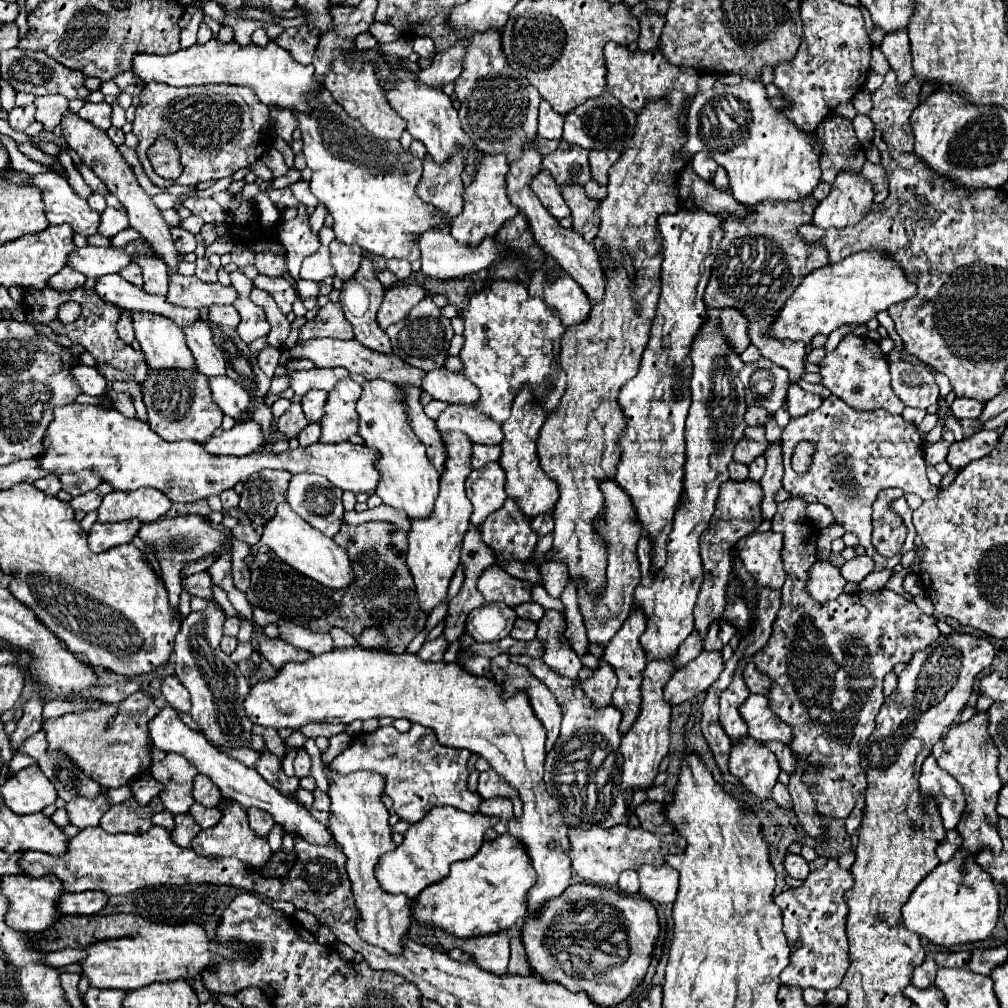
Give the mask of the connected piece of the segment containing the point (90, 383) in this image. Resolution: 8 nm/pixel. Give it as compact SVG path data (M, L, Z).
M73 366L73 380L77 382L77 386L81 388L83 394L89 394L89 396L101 396L107 388L105 388L105 380L103 376L95 370L95 368L89 368L89 366Z

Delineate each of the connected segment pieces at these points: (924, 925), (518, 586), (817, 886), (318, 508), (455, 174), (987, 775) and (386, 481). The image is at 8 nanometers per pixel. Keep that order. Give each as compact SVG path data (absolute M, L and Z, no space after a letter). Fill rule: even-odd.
M957 850L949 862L939 864L929 876L925 876L903 906L905 928L941 948L985 940L995 928L997 918L999 900L991 876L965 858L965 852L961 850ZM961 868L967 868L967 874L961 874Z
M497 564L485 568L477 580L477 590L485 596L487 602L505 602L507 606L517 606L531 600L531 584L509 576Z
M829 858L823 870L811 872L809 878L799 886L775 896L775 904L783 912L783 932L791 948L791 962L781 972L785 986L831 990L837 988L849 966L849 946L845 934L845 892L853 888L853 876L849 870L839 868L835 858Z
M293 474L287 488L287 502L313 528L333 538L343 520L343 490L329 484L325 476Z
M453 156L453 160L449 160L449 164L437 166L433 164L433 160L427 158L423 160L423 176L417 184L417 196L427 202L433 204L441 216L449 216L449 218L457 218L461 214L463 208L463 184L461 184L461 172L463 172L463 164L461 160L457 160L457 156Z
M975 714L969 722L953 726L943 740L943 754L937 760L939 768L949 772L961 784L965 792L965 802L967 802L965 812L955 830L963 838L961 848L967 850L971 856L979 854L983 848L989 848L993 854L1001 852L1001 836L997 830L999 816L995 812L995 806L997 806L997 796L1003 784L997 774L999 752L987 732L987 724L989 720L985 714Z
M385 380L365 382L363 394L357 402L357 412L361 420L359 434L363 436L365 446L377 448L381 454L381 460L377 462L377 468L381 470L377 496L383 500L383 504L399 512L405 512L409 520L429 518L433 514L435 500L439 496L439 476L425 454L423 442L413 434L407 422L401 398L403 396L395 384L389 384Z

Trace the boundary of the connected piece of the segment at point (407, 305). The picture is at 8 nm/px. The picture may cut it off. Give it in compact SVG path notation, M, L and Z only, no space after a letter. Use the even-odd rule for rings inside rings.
M403 284L393 286L385 292L383 304L377 314L377 322L383 330L387 330L391 324L397 324L405 320L405 316L411 312L413 306L417 306L427 296L423 286L417 284Z

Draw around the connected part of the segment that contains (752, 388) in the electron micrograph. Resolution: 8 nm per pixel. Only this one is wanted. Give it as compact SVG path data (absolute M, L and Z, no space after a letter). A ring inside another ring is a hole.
M761 358L753 364L745 364L739 378L745 384L745 400L749 406L761 406L769 414L775 414L785 404L789 378L785 368L773 364L771 360ZM759 370L765 370L767 376L759 376Z

